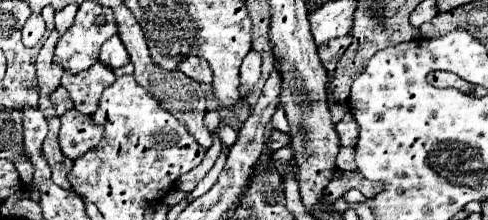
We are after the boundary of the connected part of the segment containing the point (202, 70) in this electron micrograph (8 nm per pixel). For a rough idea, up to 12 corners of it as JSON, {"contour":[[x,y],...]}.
{"contour":[[187,57],[177,69],[199,83],[211,83],[213,71],[201,57]]}

